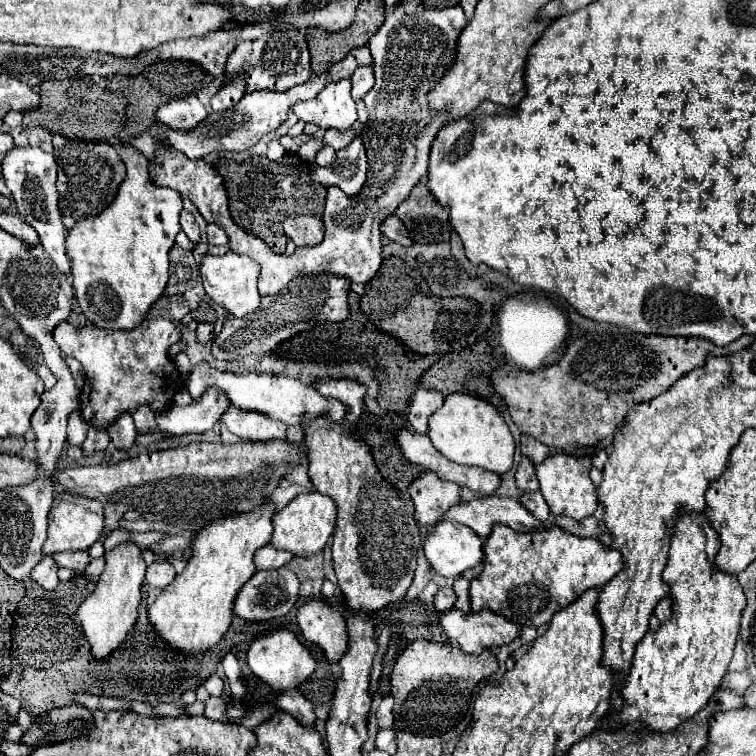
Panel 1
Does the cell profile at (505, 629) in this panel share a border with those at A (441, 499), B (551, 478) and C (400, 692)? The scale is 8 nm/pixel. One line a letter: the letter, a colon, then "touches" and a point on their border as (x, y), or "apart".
A: apart
B: apart
C: touches (465, 650)

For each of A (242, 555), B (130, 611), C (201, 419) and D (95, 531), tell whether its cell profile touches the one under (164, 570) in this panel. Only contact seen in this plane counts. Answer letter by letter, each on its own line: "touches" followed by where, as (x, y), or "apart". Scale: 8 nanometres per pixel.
A: touches (169, 582)
B: touches (144, 575)
C: apart
D: apart

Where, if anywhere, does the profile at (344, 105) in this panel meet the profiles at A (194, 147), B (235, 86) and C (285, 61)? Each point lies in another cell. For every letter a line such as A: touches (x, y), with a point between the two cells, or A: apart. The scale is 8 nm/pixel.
A: touches (311, 98)
B: apart
C: apart

